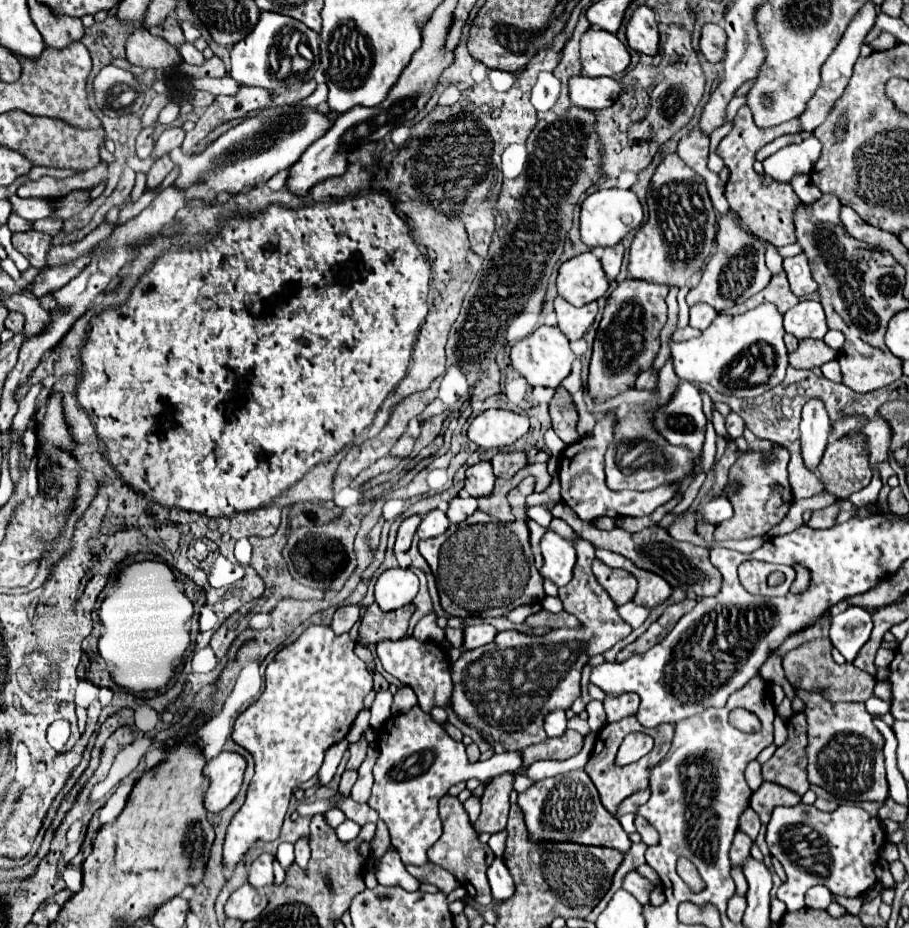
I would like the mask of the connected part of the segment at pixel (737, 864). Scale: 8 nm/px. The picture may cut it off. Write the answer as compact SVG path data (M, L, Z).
M739 830L733 838L733 846L731 846L731 852L729 852L733 868L743 868L745 866L745 862L751 856L751 846L753 846L753 840L745 832Z

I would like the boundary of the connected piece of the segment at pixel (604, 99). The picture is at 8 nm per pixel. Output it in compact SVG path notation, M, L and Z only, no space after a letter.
M575 76L569 80L569 98L571 104L585 110L601 110L615 100L619 94L621 84L615 78L589 78L589 76Z

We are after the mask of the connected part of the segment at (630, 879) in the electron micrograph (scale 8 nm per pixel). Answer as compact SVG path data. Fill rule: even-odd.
M629 872L627 876L625 876L625 880L623 880L623 888L627 890L627 892L631 892L641 904L647 904L649 902L649 892L653 890L653 884L647 880L647 878L643 878L639 872Z

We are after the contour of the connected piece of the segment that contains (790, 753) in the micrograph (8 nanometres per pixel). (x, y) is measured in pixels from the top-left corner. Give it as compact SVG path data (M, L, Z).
M793 714L787 720L787 732L789 738L783 746L775 750L771 760L763 764L763 780L781 784L799 796L803 796L809 790L807 780L807 722L805 714Z

